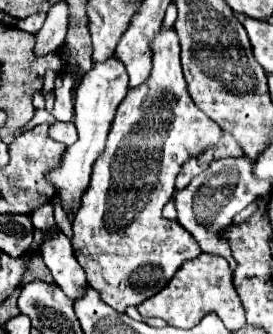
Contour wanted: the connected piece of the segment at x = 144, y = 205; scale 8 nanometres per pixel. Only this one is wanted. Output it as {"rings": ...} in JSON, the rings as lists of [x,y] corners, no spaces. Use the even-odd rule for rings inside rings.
{"rings":[[[162,26],[150,42],[152,70],[146,82],[130,88],[114,116],[106,148],[94,164],[90,184],[82,196],[82,204],[74,216],[74,256],[88,276],[88,284],[100,294],[114,310],[124,312],[126,306],[138,306],[142,300],[160,292],[186,262],[202,254],[198,242],[178,222],[166,220],[162,208],[172,200],[176,188],[174,180],[182,164],[214,144],[222,134],[220,126],[210,120],[198,106],[194,106],[180,66],[180,44],[174,28]]]}

